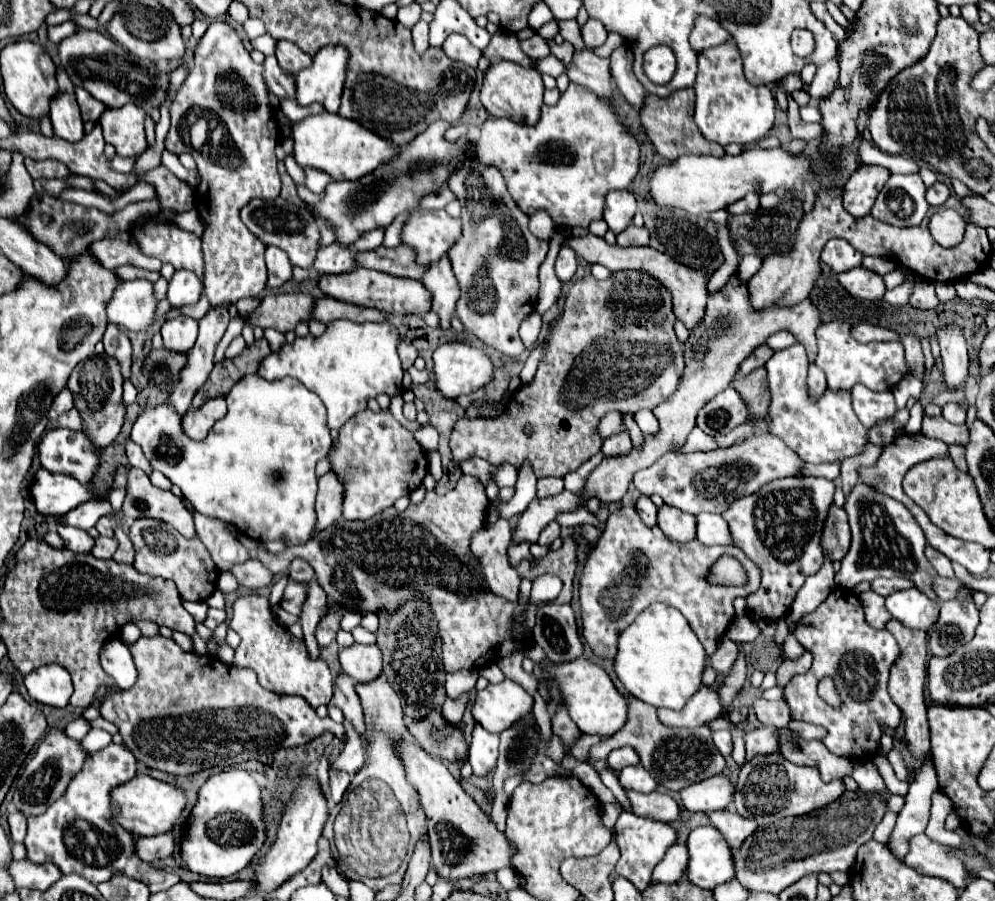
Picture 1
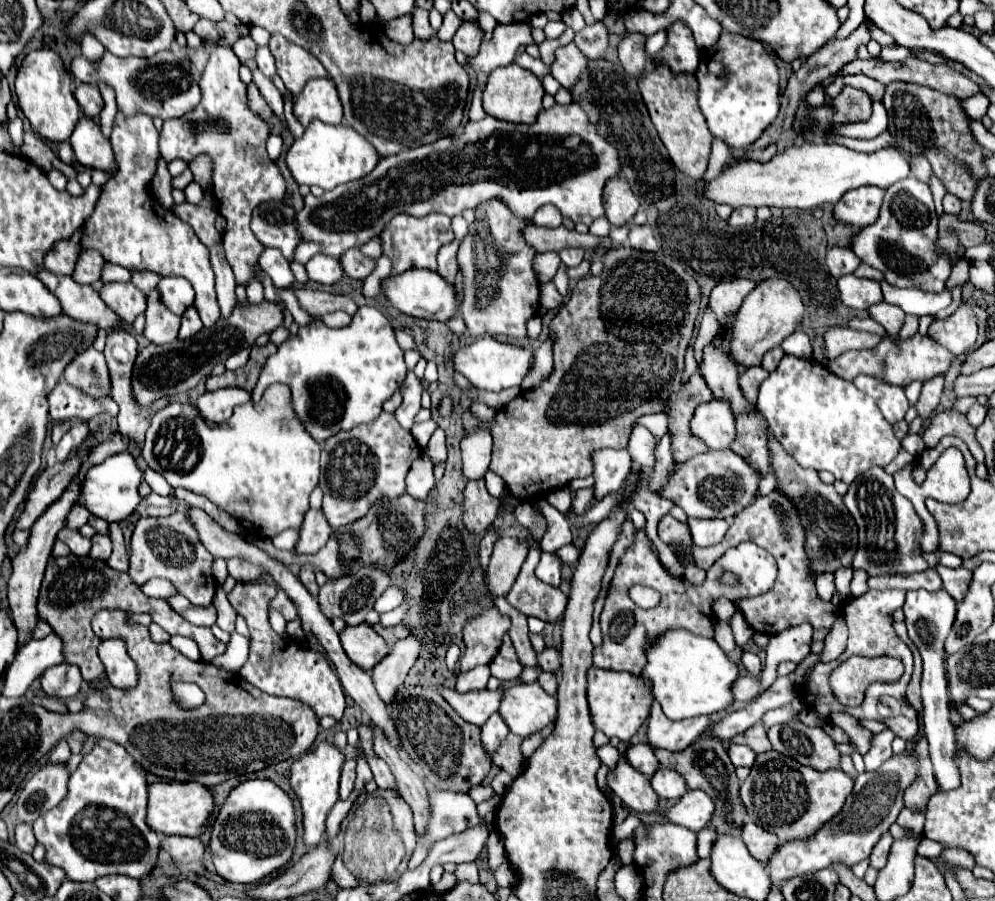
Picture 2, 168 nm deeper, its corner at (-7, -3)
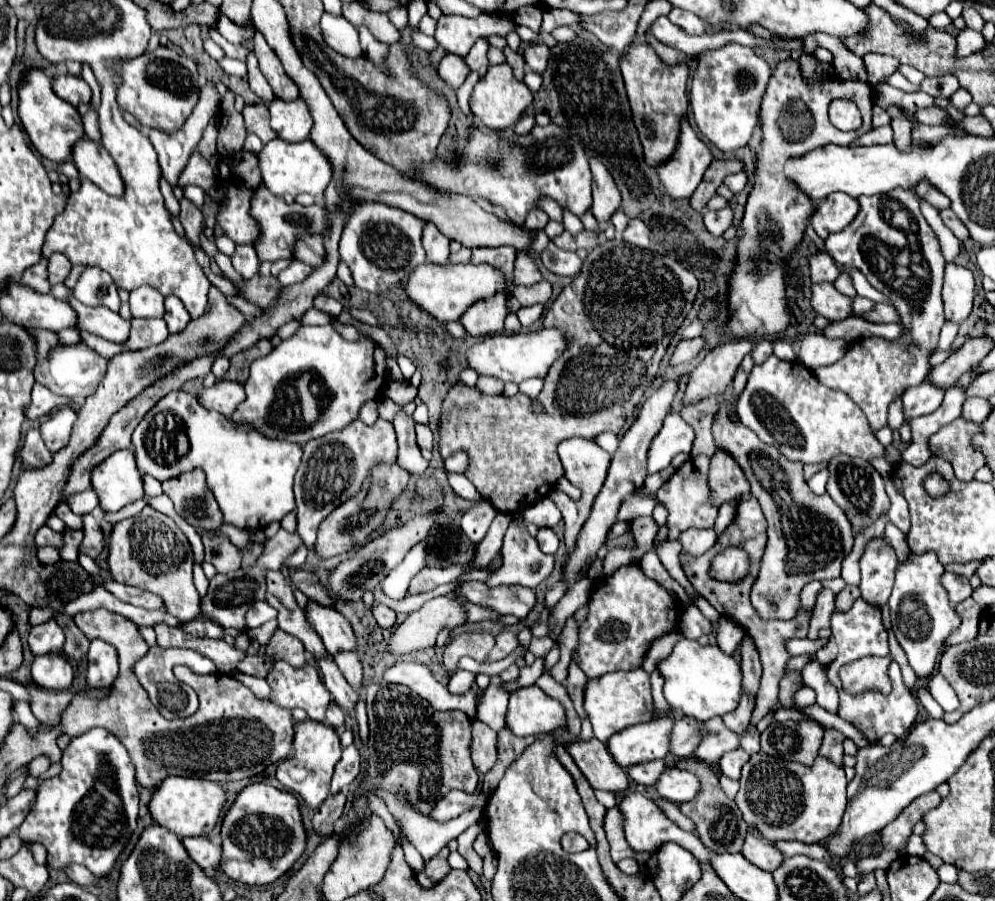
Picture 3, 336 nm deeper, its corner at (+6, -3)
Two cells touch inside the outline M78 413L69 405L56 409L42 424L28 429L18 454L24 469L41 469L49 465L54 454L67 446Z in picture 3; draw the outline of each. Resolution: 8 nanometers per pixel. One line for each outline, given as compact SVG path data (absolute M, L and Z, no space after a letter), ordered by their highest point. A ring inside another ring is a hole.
M69 405L56 409L52 415L45 418L40 427L40 436L45 441L49 452L55 454L67 446L72 428L77 421L78 413Z
M39 426L32 427L25 432L18 454L24 469L41 469L54 459L54 454L49 452L45 441L40 436Z

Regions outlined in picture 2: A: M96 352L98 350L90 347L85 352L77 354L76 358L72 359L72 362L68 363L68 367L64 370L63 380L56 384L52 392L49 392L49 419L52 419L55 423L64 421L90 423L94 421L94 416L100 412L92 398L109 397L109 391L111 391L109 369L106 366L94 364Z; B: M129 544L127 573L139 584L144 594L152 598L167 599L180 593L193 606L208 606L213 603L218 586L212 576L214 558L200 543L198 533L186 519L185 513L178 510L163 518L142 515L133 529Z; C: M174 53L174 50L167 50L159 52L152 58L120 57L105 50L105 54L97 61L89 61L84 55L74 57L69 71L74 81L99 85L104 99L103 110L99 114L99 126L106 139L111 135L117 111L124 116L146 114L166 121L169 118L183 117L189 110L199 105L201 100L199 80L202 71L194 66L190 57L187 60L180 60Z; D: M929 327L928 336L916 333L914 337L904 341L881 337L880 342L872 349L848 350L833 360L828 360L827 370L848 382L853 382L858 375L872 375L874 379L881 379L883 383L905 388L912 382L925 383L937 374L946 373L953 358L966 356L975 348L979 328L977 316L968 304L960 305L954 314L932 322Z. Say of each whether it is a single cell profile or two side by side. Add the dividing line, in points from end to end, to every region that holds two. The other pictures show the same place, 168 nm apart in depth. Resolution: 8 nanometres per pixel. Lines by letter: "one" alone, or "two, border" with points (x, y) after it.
A: two, border (63, 380), (78, 387), (91, 398)
B: two, border (140, 586), (151, 577), (164, 577), (173, 584), (178, 592)
C: two, border (98, 84), (102, 82), (111, 88), (114, 93), (117, 110)
D: two, border (928, 336), (943, 345), (955, 356)

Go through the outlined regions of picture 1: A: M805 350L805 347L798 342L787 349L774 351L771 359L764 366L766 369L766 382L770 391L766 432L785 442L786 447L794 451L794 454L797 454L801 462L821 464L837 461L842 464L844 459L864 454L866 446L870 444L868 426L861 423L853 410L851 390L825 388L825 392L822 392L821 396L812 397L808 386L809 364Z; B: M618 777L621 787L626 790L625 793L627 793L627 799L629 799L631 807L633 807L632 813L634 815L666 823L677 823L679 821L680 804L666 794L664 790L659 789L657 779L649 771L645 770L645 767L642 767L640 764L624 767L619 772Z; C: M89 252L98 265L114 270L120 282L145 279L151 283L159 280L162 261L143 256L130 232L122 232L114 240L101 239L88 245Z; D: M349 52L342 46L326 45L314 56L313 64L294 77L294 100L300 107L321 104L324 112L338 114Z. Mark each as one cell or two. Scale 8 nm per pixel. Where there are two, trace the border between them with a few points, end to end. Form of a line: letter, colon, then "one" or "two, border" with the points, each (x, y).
A: one
B: two, border (658, 789), (656, 788), (647, 793), (638, 792), (634, 789), (626, 790)
C: two, border (113, 269), (120, 264), (132, 264), (158, 272)
D: one

